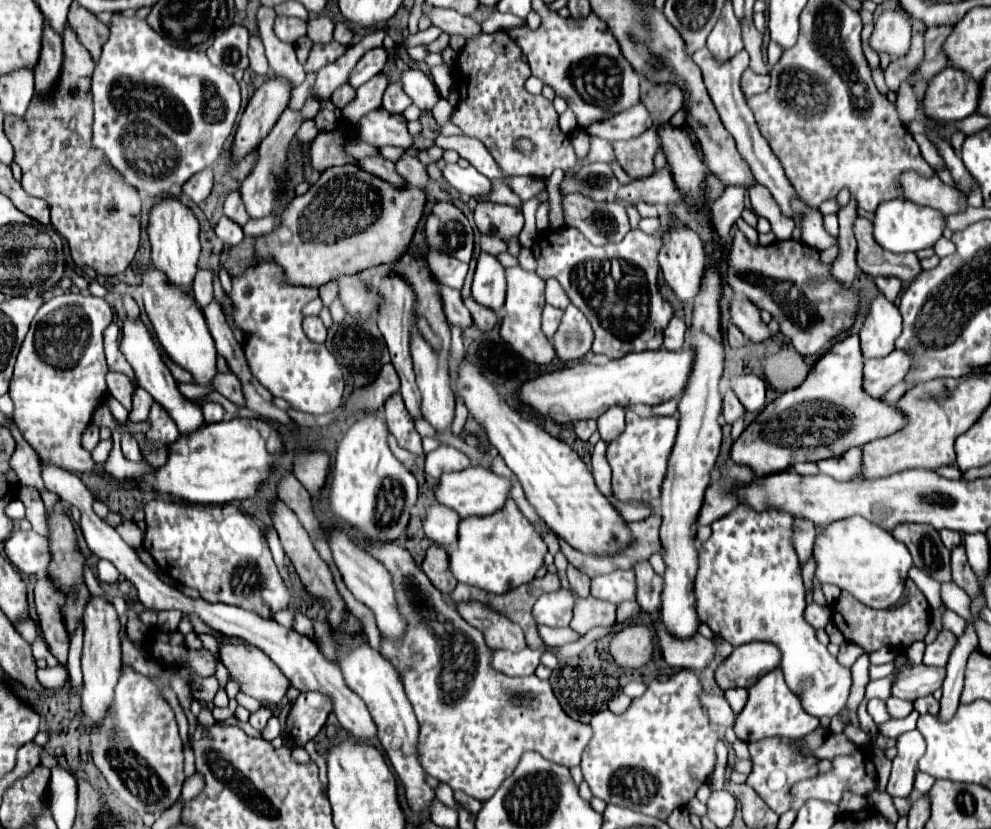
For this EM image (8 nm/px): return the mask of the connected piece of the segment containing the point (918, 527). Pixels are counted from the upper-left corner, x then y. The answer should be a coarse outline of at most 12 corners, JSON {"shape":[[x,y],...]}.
{"shape":[[899,523],[905,543],[915,567],[951,581],[949,549],[925,523]]}

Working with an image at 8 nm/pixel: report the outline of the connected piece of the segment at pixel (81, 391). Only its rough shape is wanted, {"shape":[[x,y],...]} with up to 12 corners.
{"shape":[[101,297],[45,301],[17,355],[13,421],[43,459],[81,447],[107,395]]}

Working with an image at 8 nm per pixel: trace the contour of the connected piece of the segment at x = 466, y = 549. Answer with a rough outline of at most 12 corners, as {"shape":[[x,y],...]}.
{"shape":[[515,501],[459,521],[449,569],[501,595],[533,581],[545,541]]}

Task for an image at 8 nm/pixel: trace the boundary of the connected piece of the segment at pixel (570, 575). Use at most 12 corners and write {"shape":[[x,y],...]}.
{"shape":[[567,567],[571,589],[579,597],[587,597],[587,575]]}

